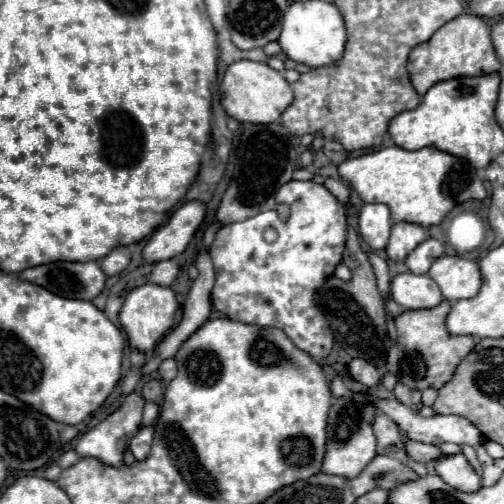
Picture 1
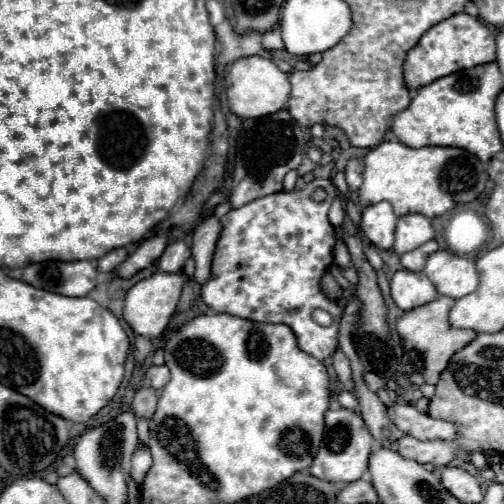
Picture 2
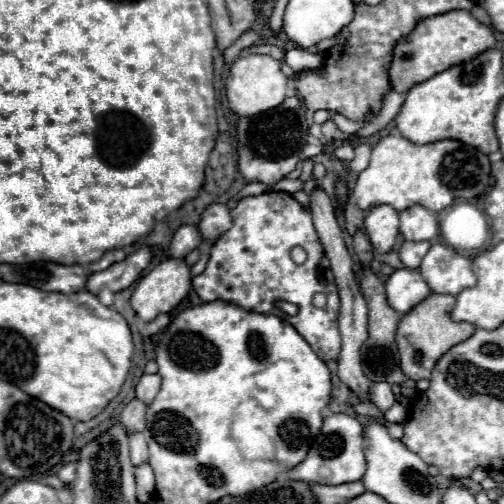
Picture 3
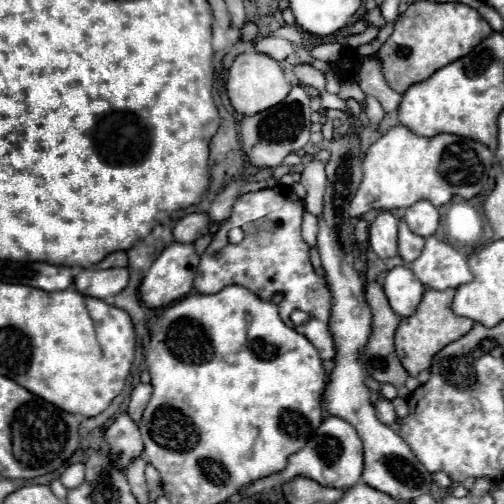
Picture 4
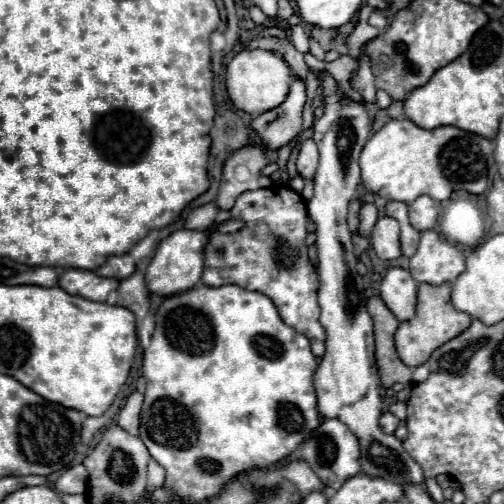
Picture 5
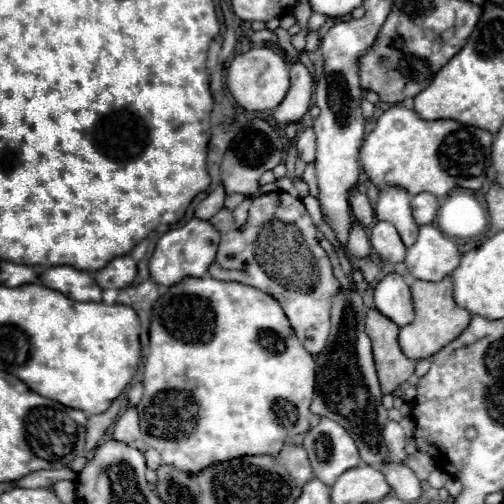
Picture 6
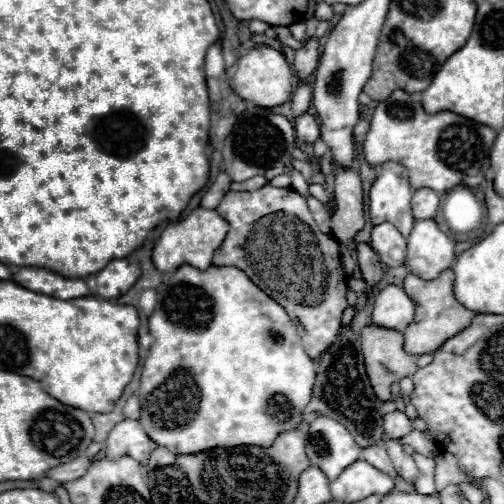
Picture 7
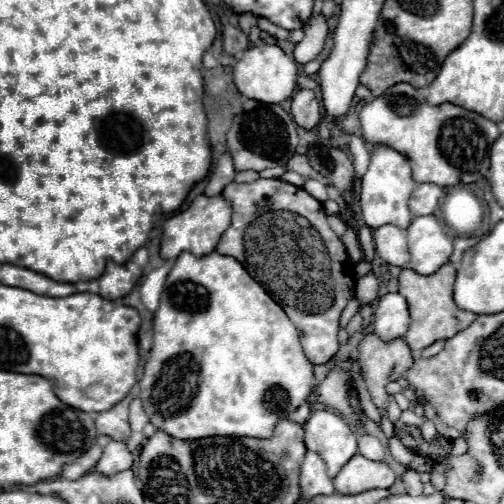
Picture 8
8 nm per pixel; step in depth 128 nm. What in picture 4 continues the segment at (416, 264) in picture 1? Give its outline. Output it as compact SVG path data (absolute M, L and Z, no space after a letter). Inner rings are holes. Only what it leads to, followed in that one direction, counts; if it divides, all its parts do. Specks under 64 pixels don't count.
M400 218L400 226L398 226L398 254L406 262L412 262L412 260L416 260L416 256L420 256L422 248L424 248L424 238L416 236L414 232L410 232L408 226L404 224L404 220Z

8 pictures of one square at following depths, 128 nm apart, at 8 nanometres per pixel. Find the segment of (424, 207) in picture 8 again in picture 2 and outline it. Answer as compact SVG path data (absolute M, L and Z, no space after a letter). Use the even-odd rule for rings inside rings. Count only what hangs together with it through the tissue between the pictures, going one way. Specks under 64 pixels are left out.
M406 214L398 218L396 226L396 242L394 242L394 252L404 254L410 252L424 242L432 240L436 234L432 220L422 216L422 214Z

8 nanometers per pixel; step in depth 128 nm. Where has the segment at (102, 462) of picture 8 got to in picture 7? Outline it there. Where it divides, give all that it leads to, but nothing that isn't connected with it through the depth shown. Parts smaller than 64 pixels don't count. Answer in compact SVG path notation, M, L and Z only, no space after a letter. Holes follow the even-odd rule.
M122 420L114 426L114 430L106 438L106 456L110 460L118 460L120 456L132 456L142 464L148 464L150 456L150 438L140 426L138 420Z

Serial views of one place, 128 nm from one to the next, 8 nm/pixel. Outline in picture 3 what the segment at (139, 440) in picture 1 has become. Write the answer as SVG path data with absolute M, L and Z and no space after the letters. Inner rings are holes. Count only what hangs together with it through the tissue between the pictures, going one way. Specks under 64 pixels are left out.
M142 464L134 470L136 486L138 486L138 500L150 502L154 498L154 472L148 464Z

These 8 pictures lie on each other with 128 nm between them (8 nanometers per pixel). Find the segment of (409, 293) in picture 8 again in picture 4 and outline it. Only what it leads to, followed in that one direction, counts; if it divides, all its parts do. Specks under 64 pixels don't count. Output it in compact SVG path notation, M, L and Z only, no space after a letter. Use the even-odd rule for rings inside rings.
M428 288L422 296L422 302L418 304L418 310L410 318L400 320L400 326L396 330L396 352L410 376L418 376L418 372L430 368L430 360L436 352L440 352L444 346L448 346L450 342L458 340L460 336L472 330L474 322L470 318L460 318L452 312L450 306L452 306L454 294L456 292L452 288L442 292Z

